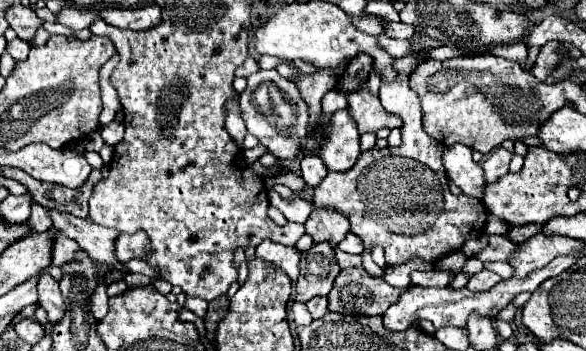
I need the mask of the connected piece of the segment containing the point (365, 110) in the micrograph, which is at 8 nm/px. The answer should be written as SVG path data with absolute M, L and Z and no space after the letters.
M367 83L361 85L359 91L349 93L349 111L359 127L359 133L367 131L379 131L379 129L393 129L401 127L401 119L395 119L391 113L383 111L379 97L371 95L367 89Z

